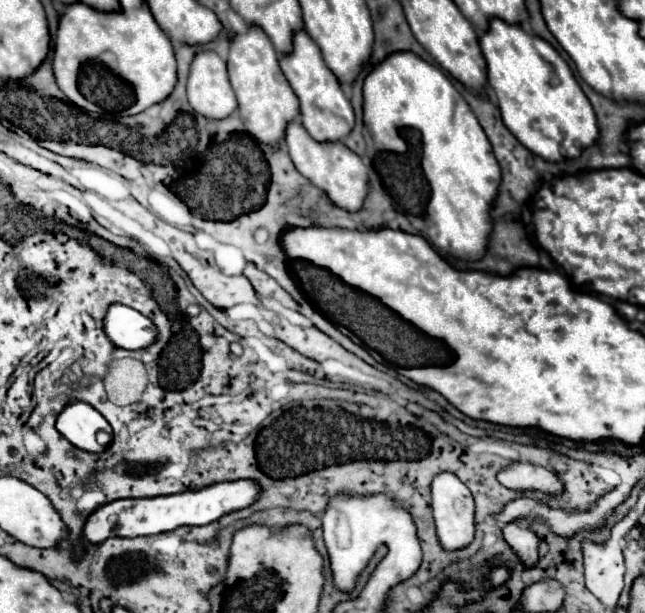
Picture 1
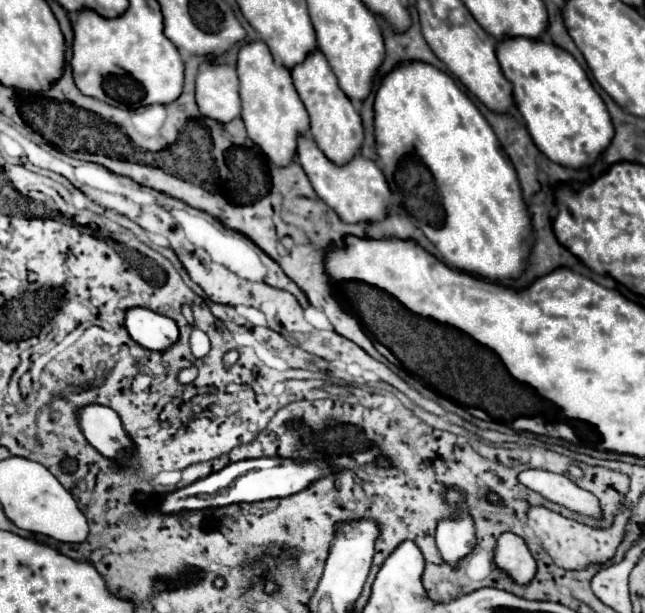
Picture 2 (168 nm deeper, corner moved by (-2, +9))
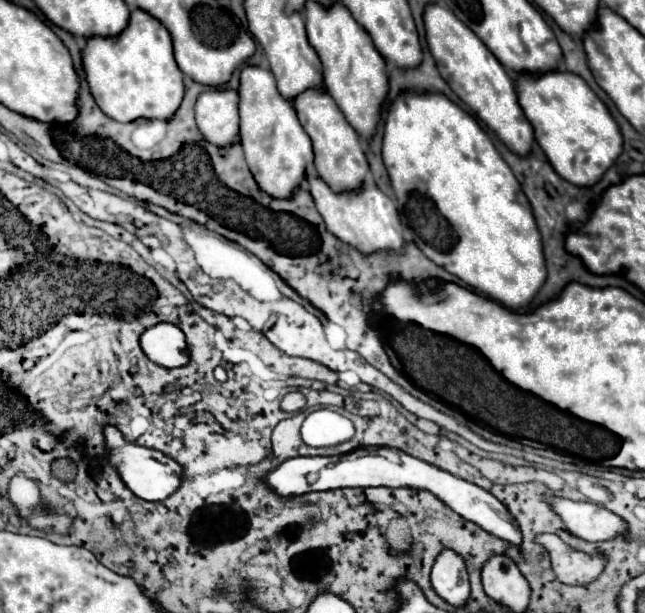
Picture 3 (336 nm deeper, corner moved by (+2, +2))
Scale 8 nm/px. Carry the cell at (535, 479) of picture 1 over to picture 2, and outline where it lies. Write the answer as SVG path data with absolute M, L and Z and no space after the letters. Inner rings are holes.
M528 468L518 474L518 480L528 486L530 490L542 494L550 502L562 504L574 512L588 514L588 516L600 516L600 506L596 502L596 496L588 490L580 488L576 482L572 482L564 474L554 474L548 470Z

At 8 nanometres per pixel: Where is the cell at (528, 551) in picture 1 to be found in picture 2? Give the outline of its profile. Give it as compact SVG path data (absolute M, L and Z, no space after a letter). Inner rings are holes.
M504 532L498 538L494 562L520 584L530 582L536 574L536 560L532 558L524 538L514 532Z

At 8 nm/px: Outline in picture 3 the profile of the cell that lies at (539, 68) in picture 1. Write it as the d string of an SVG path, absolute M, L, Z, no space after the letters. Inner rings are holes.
M548 71L542 75L520 75L518 101L530 121L536 143L546 153L554 171L578 187L596 185L606 169L622 153L622 133L608 107L586 85L586 81L574 73Z

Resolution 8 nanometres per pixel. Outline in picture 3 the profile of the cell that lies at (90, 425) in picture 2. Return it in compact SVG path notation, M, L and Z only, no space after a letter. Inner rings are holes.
M112 425L104 429L104 435L106 435L106 445L108 445L112 465L118 469L124 483L134 491L134 495L146 501L162 501L180 487L184 471L182 471L182 465L176 463L172 457L168 457L158 449L148 449L148 447L124 441L122 433Z

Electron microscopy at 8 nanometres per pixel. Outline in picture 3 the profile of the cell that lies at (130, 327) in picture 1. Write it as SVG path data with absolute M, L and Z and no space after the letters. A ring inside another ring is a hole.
M158 323L146 329L140 337L140 345L150 361L166 369L182 367L190 361L186 337L172 323Z

